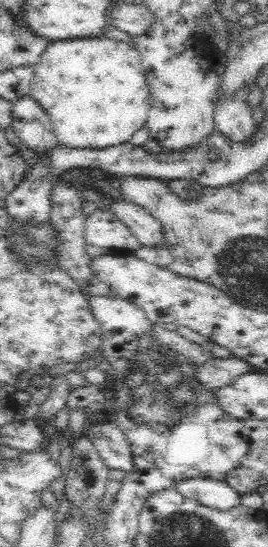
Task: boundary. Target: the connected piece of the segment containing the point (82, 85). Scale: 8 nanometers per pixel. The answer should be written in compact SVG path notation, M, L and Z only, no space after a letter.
M115 34L108 37L102 36L98 39L74 39L66 41L54 41L46 50L42 52L39 62L33 68L33 81L30 84L29 95L39 103L39 107L48 115L50 123L53 127L53 132L58 142L58 146L64 146L79 150L103 150L109 147L114 147L123 143L134 141L130 137L136 136L139 129L142 129L147 122L148 115L151 109L151 93L146 79L146 72L141 64L141 55L134 48L133 41L117 36Z

